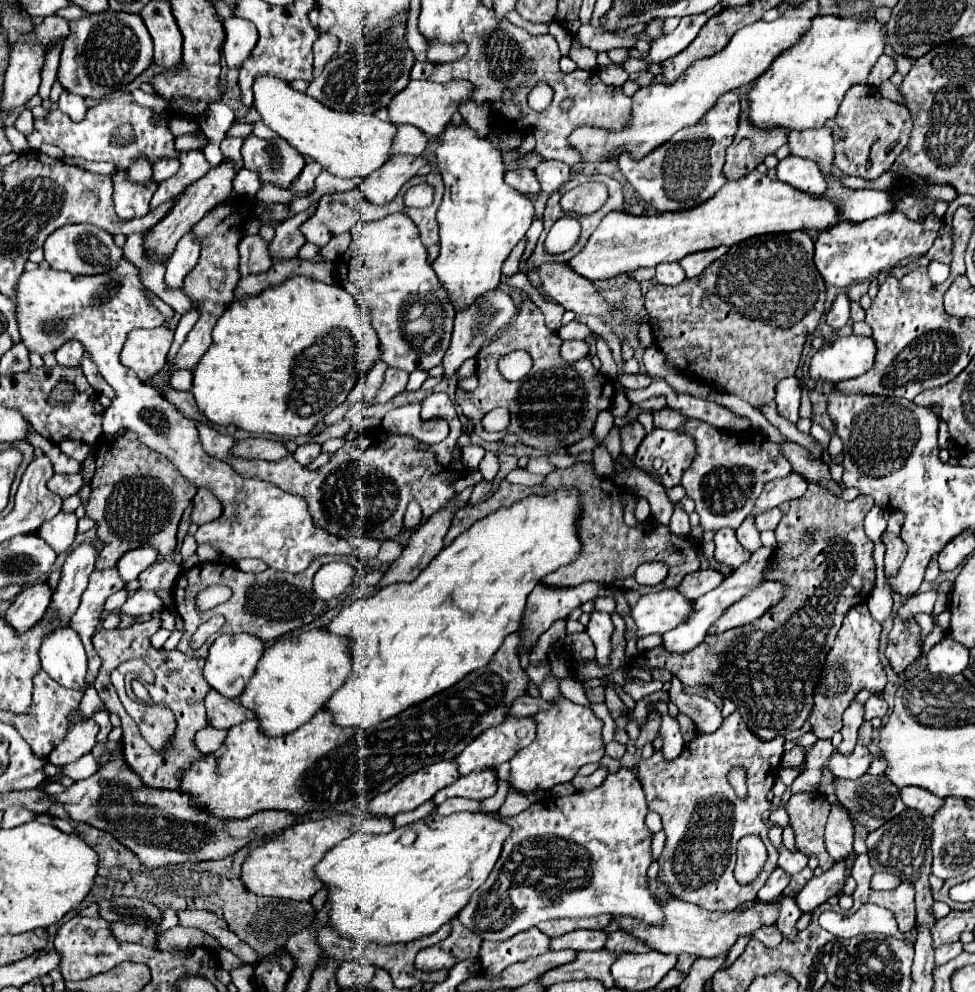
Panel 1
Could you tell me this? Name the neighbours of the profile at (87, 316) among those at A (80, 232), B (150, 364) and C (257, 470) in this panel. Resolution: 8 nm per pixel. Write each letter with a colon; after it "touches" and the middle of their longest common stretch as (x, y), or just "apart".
A: touches (89, 274)
B: touches (124, 345)
C: touches (267, 482)

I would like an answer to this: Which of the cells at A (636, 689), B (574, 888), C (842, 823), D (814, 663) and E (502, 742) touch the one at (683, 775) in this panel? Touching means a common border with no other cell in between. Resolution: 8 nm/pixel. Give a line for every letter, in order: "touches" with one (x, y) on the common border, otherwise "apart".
A: apart
B: touches (643, 791)
C: apart
D: touches (752, 731)
E: apart

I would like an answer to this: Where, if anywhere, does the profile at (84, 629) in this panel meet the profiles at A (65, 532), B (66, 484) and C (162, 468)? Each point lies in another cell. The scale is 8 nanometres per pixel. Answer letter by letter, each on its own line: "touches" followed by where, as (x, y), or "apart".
A: apart
B: apart
C: touches (105, 568)

